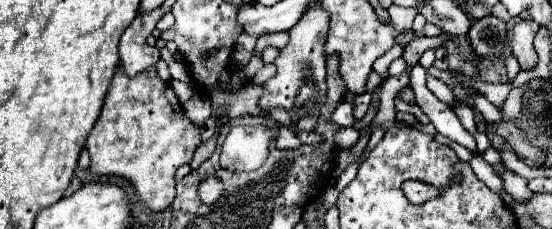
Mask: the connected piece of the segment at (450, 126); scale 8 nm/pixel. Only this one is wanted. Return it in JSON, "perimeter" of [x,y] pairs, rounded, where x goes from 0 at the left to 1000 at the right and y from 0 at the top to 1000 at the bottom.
{"perimeter":[[[755,275],[745,310],[745,389],[755,424],[755,459],[763,467],[763,485],[777,511],[777,528],[788,546],[795,590],[813,598],[817,616],[839,633],[842,651],[850,651],[857,677],[868,677],[864,659],[864,616],[861,598],[835,546],[832,511],[821,493],[821,476],[806,450],[799,450],[770,371],[770,301]]]}

